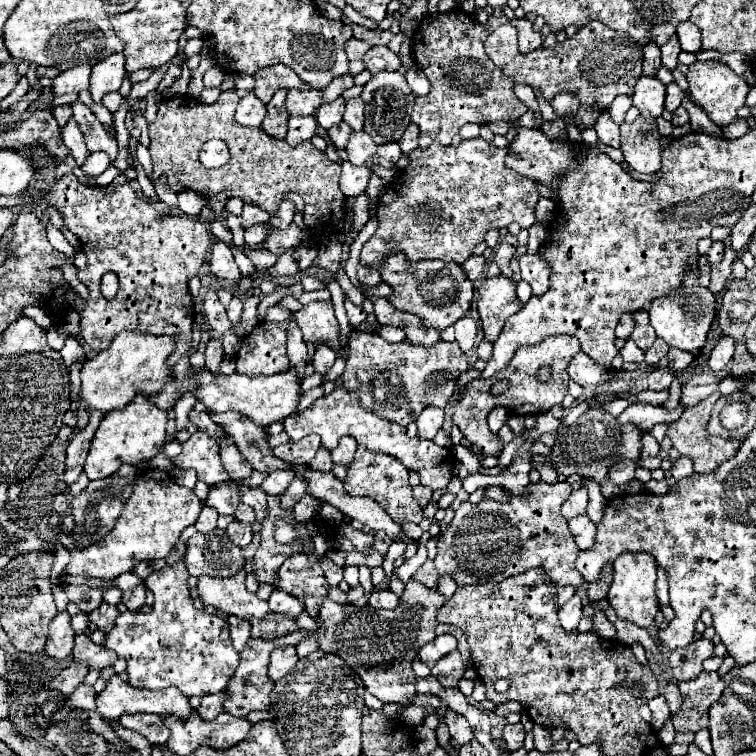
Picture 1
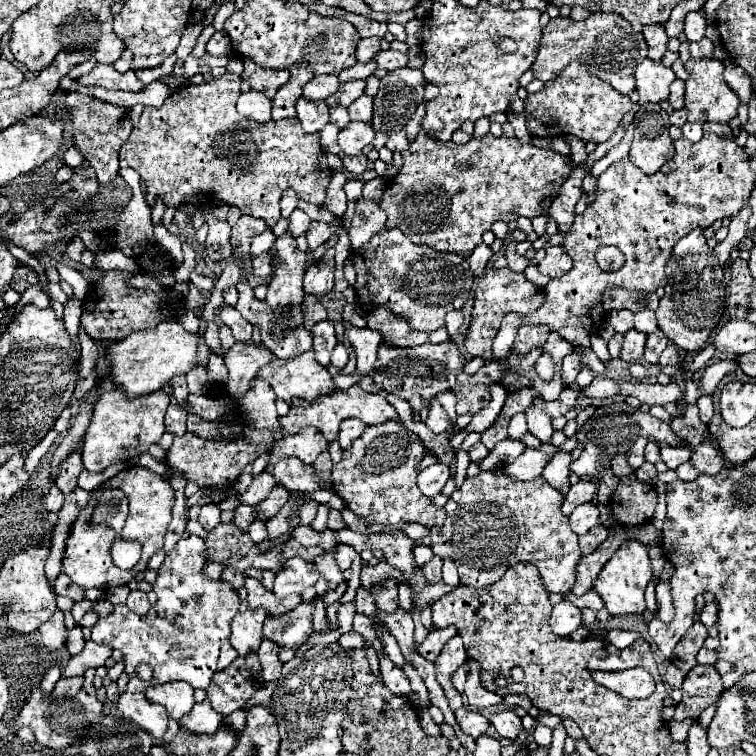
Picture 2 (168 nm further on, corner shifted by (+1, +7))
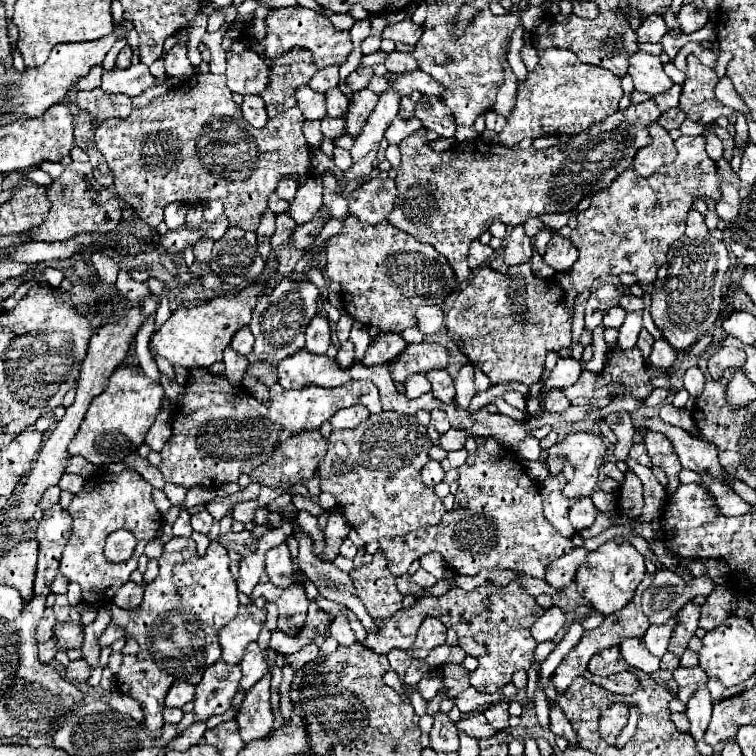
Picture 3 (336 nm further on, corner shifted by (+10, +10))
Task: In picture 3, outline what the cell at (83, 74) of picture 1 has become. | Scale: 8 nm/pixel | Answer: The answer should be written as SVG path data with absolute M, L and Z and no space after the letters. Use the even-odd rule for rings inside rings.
M136 64L126 70L120 68L104 70L100 84L100 88L110 94L126 94L126 96L138 96L150 86L156 86L156 78L148 72L144 64Z

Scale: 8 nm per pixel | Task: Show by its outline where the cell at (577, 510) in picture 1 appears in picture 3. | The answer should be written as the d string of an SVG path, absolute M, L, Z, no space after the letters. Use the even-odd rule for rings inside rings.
M574 432L550 450L554 450L554 458L568 458L574 466L574 478L564 486L562 494L570 500L590 496L598 482L598 470L604 464L606 446L602 438L592 432Z

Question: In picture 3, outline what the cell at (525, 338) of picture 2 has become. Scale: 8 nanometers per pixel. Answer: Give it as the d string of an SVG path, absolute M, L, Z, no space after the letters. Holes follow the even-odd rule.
M530 264L508 268L506 274L500 274L490 266L482 266L466 284L466 288L458 292L454 306L446 316L446 326L448 338L464 356L470 358L474 366L478 366L490 378L492 384L522 382L526 386L532 386L534 382L538 382L542 374L546 352L560 350L564 346L570 346L572 342L570 312L564 306L562 290L558 290L558 284L552 278L550 280L538 278L532 272Z

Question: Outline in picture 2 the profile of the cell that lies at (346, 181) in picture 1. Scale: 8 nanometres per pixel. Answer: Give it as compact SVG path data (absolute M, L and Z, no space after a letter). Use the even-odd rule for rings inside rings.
M343 155L343 167L349 169L351 173L363 173L367 169L367 155Z

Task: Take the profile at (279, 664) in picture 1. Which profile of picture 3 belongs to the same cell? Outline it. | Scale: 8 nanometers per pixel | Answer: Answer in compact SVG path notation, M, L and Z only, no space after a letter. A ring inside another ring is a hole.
M250 642L246 648L246 654L240 662L242 668L242 680L240 680L240 690L250 690L266 672L268 672L268 664L262 656L262 650L258 646L258 642Z

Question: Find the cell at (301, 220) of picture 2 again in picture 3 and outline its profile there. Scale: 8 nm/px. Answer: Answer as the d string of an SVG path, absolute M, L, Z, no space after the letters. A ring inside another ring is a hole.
M312 176L310 180L306 180L306 186L298 188L296 198L292 200L286 214L292 220L296 220L296 224L304 224L312 220L312 216L318 212L320 206L322 206L322 178Z

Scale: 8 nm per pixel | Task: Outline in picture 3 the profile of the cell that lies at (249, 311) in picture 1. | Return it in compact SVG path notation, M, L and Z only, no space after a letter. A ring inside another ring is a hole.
M242 326L242 328L240 328L234 336L232 336L230 346L232 346L236 352L244 354L244 356L252 352L252 346L254 346L254 336L252 336L252 332L248 330L248 326Z

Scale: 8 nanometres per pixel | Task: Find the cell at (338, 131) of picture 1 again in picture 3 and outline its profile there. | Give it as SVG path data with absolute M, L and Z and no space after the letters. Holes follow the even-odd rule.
M334 88L326 94L326 108L328 108L328 116L342 118L344 110L348 108L348 98L340 92L340 88Z

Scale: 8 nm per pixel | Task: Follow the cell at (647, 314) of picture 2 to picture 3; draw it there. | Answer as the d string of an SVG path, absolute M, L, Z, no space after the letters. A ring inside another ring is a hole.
M622 296L620 298L620 306L626 310L626 312L642 312L644 310L644 300L638 298L638 296Z

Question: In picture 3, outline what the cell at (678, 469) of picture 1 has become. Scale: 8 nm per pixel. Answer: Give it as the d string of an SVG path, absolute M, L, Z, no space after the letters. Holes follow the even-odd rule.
M648 432L646 438L644 438L644 446L646 446L646 450L648 450L650 456L670 454L672 452L670 440L664 434L660 434L660 432Z

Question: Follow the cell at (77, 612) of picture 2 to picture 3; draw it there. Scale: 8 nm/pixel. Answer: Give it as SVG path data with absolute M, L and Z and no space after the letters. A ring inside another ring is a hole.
M58 596L56 598L54 614L56 614L56 620L58 622L66 622L70 618L70 604L68 604L68 598L66 596Z

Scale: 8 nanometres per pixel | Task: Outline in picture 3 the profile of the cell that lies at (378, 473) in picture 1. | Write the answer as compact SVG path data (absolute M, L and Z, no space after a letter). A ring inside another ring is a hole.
M396 412L370 414L368 420L362 422L358 428L334 430L330 434L328 452L320 462L320 490L330 492L336 498L338 510L358 532L364 544L380 538L402 538L422 526L438 524L446 508L442 500L434 494L434 490L422 486L418 478L422 466L428 462L430 446L432 442L426 434L426 426L422 426L416 416L402 416Z

